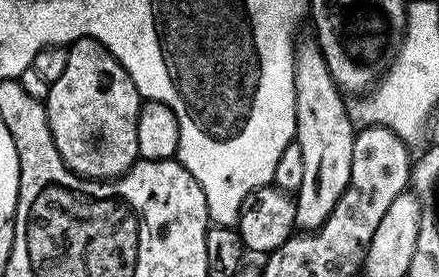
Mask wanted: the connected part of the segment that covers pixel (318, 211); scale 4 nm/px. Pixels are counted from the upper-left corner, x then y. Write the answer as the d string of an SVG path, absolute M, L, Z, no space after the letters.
M312 35L299 38L296 41L296 136L294 140L302 147L303 178L302 187L294 195L297 230L311 231L324 225L330 211L334 211L338 199L342 199L350 183L350 163L354 159L356 134L354 122L348 115L345 94L334 83L330 75L330 67L326 67L326 59L322 55L320 44Z

